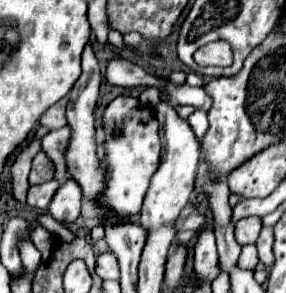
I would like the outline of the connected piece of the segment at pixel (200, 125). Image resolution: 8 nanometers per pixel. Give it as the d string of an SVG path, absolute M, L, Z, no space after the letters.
M193 111L187 121L189 121L189 125L191 125L191 129L193 129L199 145L201 145L201 143L203 143L203 137L205 137L205 133L207 133L207 129L209 129L207 113L205 113L205 111Z

